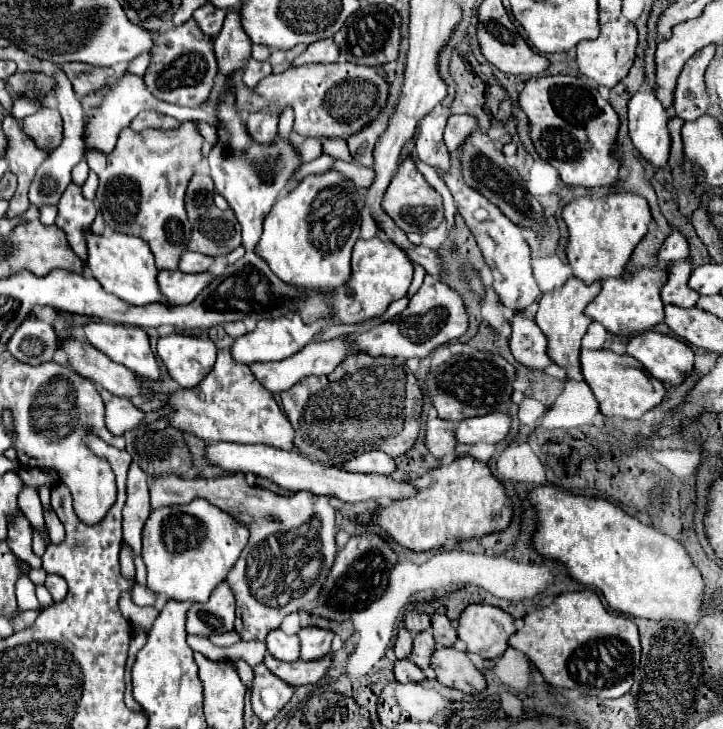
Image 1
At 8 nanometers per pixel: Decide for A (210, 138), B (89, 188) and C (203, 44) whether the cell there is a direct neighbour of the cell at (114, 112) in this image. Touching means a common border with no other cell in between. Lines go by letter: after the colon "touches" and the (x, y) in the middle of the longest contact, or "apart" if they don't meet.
A: touches (206, 123)
B: apart
C: touches (167, 101)

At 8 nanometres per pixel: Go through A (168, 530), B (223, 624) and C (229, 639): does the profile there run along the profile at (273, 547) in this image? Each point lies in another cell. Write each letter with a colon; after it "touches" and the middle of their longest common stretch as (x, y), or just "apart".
A: touches (222, 511)
B: touches (235, 601)
C: touches (237, 633)

